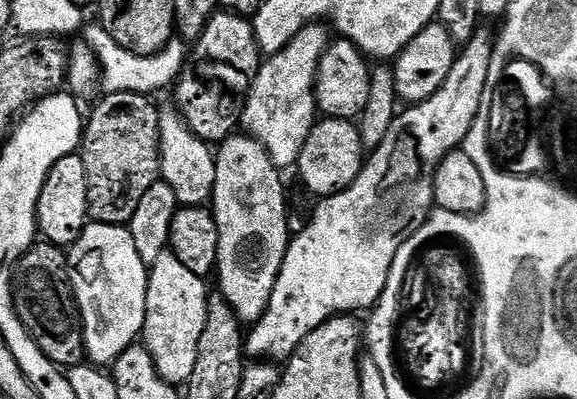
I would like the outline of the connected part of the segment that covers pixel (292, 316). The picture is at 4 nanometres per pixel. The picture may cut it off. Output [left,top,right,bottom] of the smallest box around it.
[245,28,493,360]

